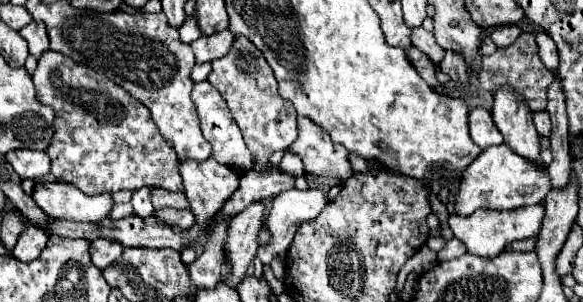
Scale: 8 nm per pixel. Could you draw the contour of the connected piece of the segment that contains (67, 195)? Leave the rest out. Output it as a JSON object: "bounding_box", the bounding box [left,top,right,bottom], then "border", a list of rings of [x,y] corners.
{"bounding_box":[31,182,113,222],"border":[[[39,182],[31,194],[35,204],[51,218],[65,218],[77,222],[101,222],[113,206],[111,194],[87,196],[67,182]]]}

